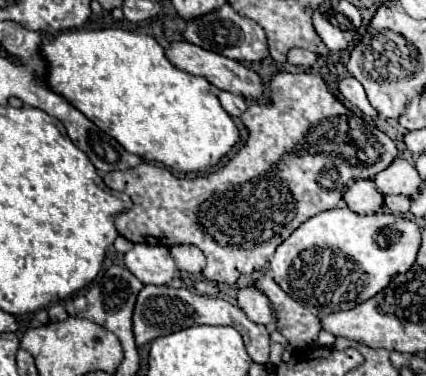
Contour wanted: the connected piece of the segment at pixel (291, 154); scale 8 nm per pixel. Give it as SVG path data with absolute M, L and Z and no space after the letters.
M276 72L270 80L270 102L248 104L242 114L242 124L248 130L244 146L224 166L206 176L174 176L170 168L152 162L142 162L126 172L106 172L106 186L128 194L134 202L132 210L116 218L116 230L136 244L142 240L164 246L196 244L208 258L202 276L210 282L230 286L240 278L262 270L276 248L302 222L324 210L336 208L354 180L372 178L398 154L394 140L348 110L342 100L328 90L320 76L304 72Z

